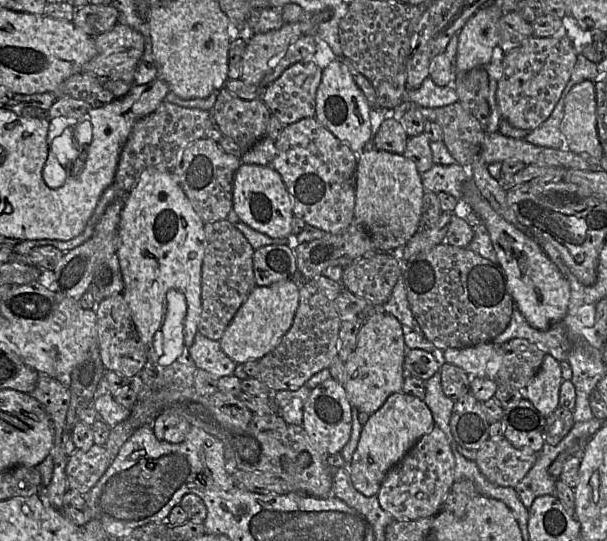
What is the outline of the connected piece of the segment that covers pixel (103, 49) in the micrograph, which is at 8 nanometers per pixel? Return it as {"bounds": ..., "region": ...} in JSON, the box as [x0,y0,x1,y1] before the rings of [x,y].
{"bounds":[81,23,144,83],"region":[[[117,23],[111,30],[93,37],[96,55],[81,72],[93,74],[102,80],[119,79],[134,83],[134,73],[144,53],[144,36]]]}

